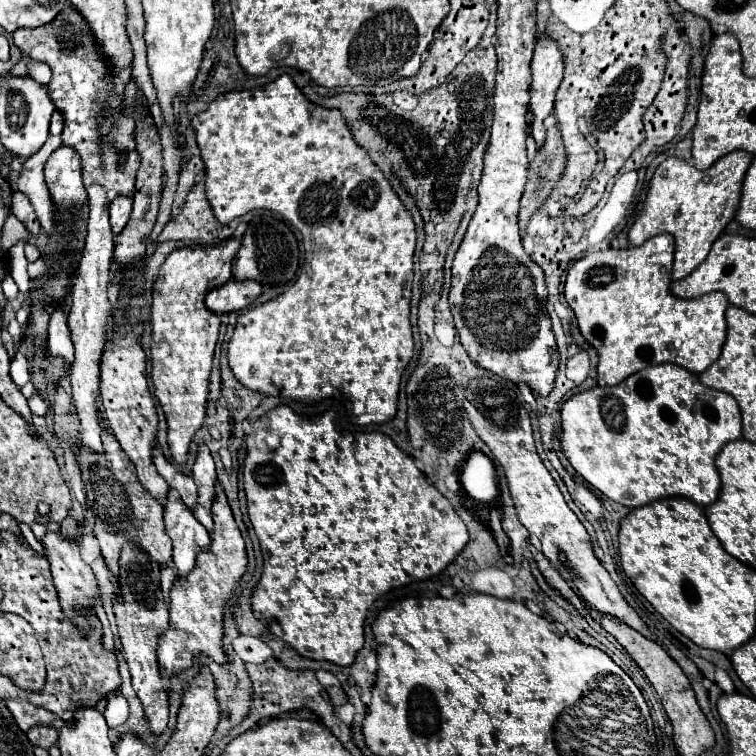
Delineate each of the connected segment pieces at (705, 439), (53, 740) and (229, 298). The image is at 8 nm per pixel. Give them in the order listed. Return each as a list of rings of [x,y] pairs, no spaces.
[[[673,363],[645,367],[613,387],[597,385],[577,393],[563,403],[561,413],[561,447],[573,469],[591,487],[625,507],[641,507],[663,497],[689,497],[689,501],[707,507],[719,495],[715,455],[727,441],[741,437],[737,401],[725,391],[701,385],[695,373]]]
[[[39,725],[39,727],[29,729],[27,737],[29,737],[29,741],[31,741],[33,745],[43,747],[43,749],[49,749],[49,747],[57,745],[59,731],[57,731],[57,729],[53,729],[53,727],[43,727],[43,725]]]
[[[227,281],[225,285],[213,289],[205,297],[209,311],[221,315],[245,309],[261,295],[261,285],[257,281]]]

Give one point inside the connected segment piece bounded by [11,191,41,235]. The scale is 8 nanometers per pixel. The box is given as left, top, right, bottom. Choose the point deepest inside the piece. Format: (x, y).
(22, 209)

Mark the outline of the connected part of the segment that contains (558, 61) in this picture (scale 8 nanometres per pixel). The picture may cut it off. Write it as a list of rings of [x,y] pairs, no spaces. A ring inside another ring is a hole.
[[[543,33],[535,43],[535,53],[531,61],[533,81],[529,87],[529,97],[531,97],[529,111],[533,113],[531,137],[537,141],[537,145],[545,141],[543,119],[553,109],[553,101],[563,77],[563,69],[565,69],[565,57],[557,41],[553,41],[547,33]]]

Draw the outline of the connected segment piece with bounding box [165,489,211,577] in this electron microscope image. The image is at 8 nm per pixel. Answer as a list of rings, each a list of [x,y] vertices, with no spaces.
[[[169,491],[165,503],[165,531],[173,543],[173,563],[177,577],[185,577],[195,567],[195,555],[209,549],[209,533],[181,503],[177,491]]]

